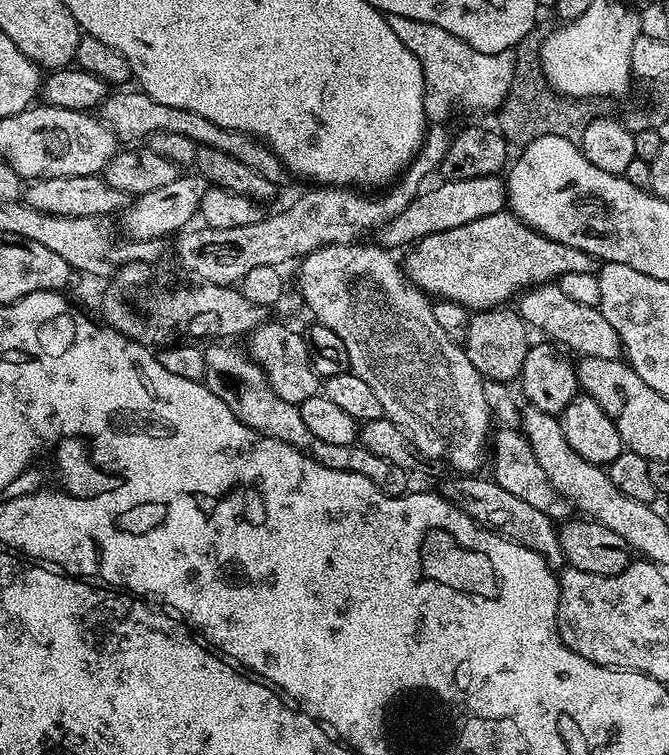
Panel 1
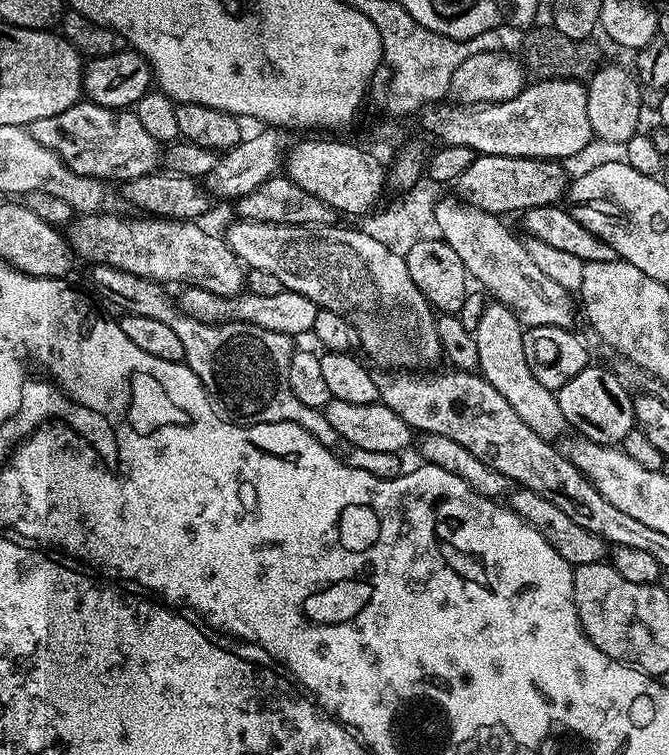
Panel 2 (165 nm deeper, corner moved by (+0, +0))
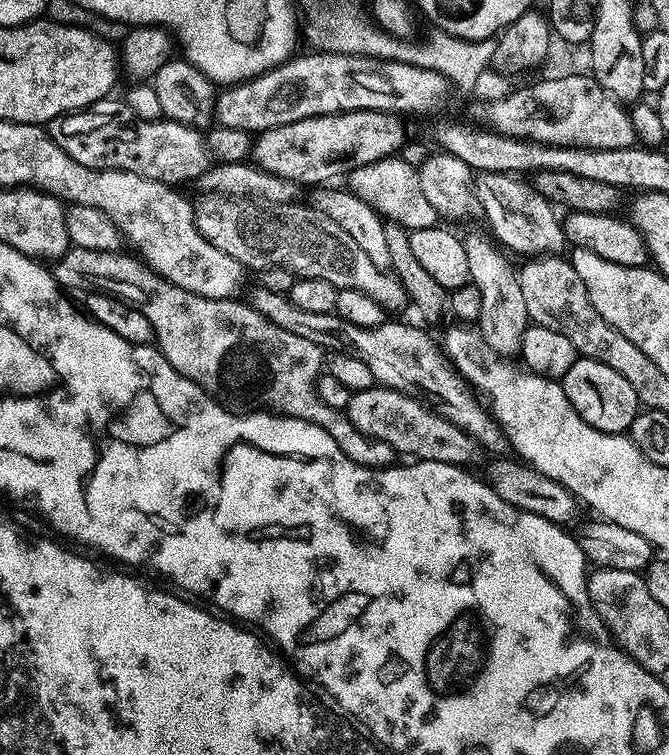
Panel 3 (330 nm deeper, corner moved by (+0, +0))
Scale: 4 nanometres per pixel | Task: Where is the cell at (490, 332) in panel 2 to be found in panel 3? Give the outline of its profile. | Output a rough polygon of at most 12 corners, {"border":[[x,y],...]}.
{"border":[[465,235],[478,330],[515,357],[530,327],[517,269],[491,235]]}

